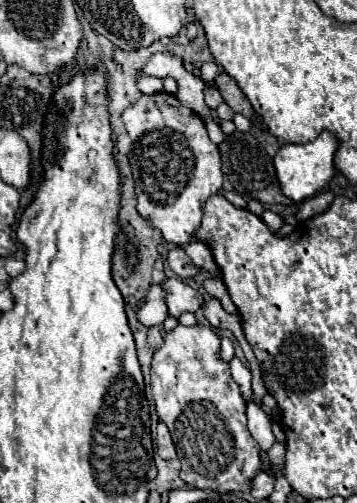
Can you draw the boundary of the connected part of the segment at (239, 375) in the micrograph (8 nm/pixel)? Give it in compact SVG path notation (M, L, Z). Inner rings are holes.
M234 357L234 359L230 361L230 371L232 371L234 381L240 385L244 399L248 401L250 395L252 395L252 373L250 373L250 369L248 369L238 357Z

